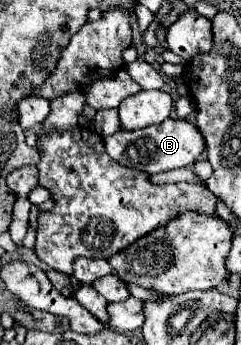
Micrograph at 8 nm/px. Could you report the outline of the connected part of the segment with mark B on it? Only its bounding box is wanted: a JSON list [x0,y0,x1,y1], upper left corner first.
[104,118,206,174]

